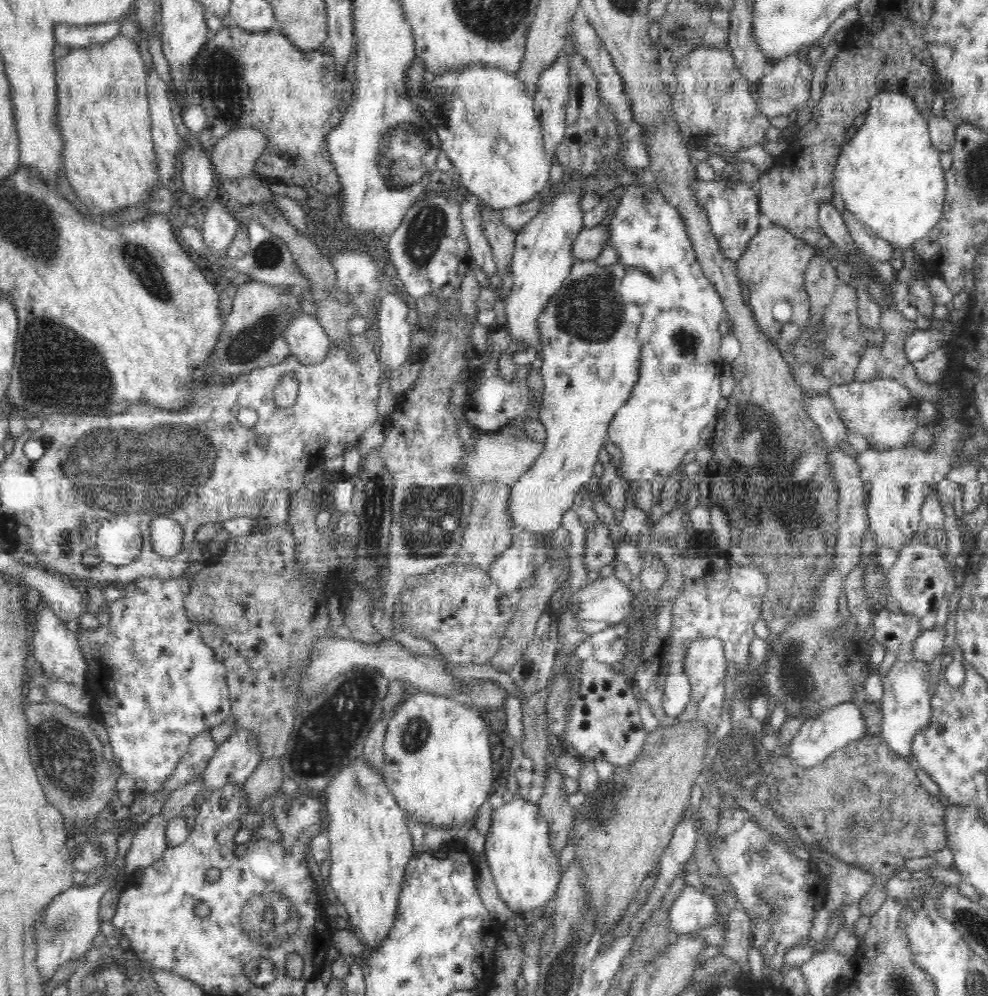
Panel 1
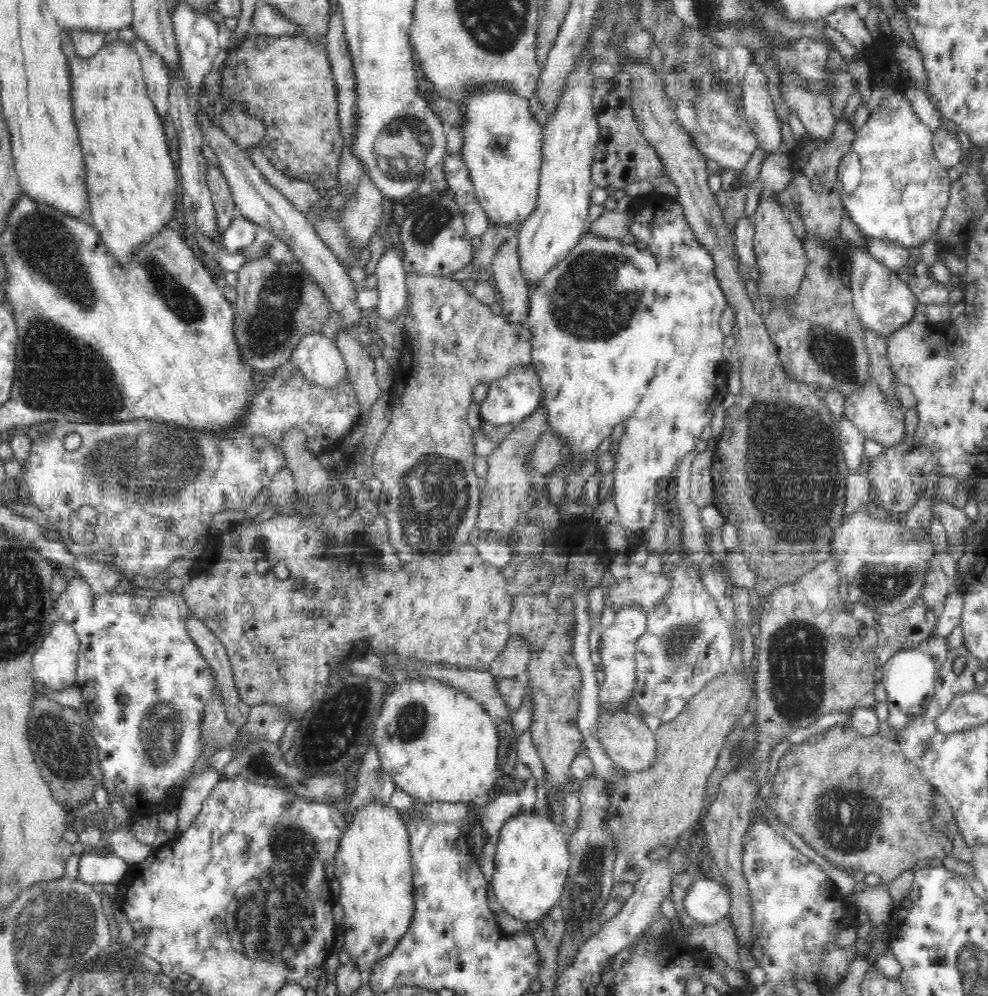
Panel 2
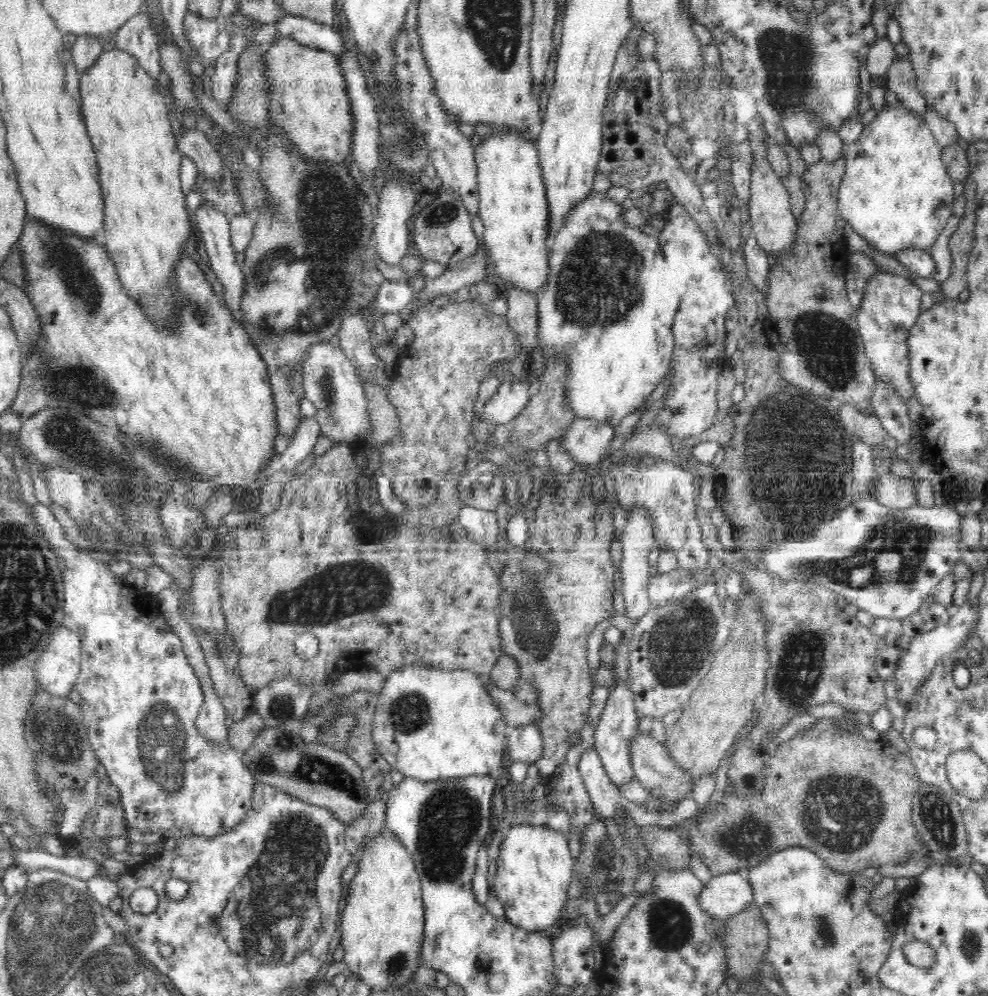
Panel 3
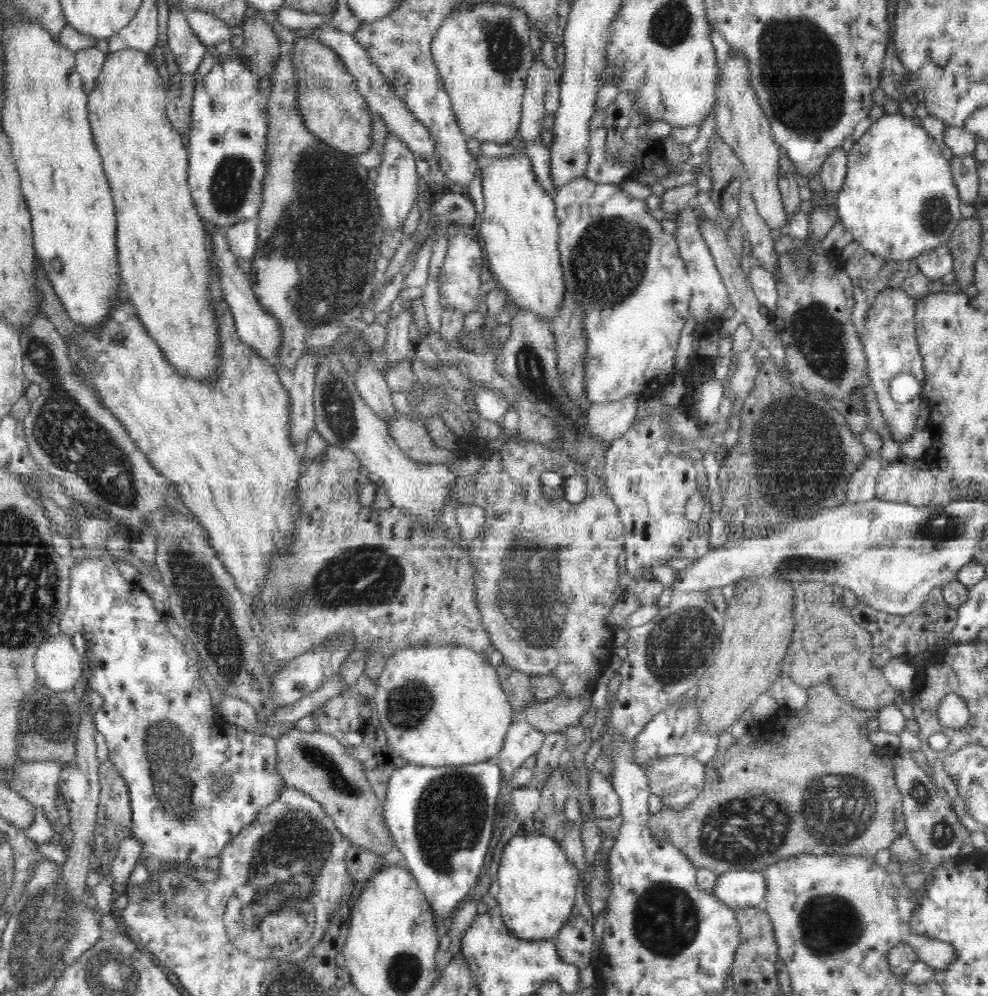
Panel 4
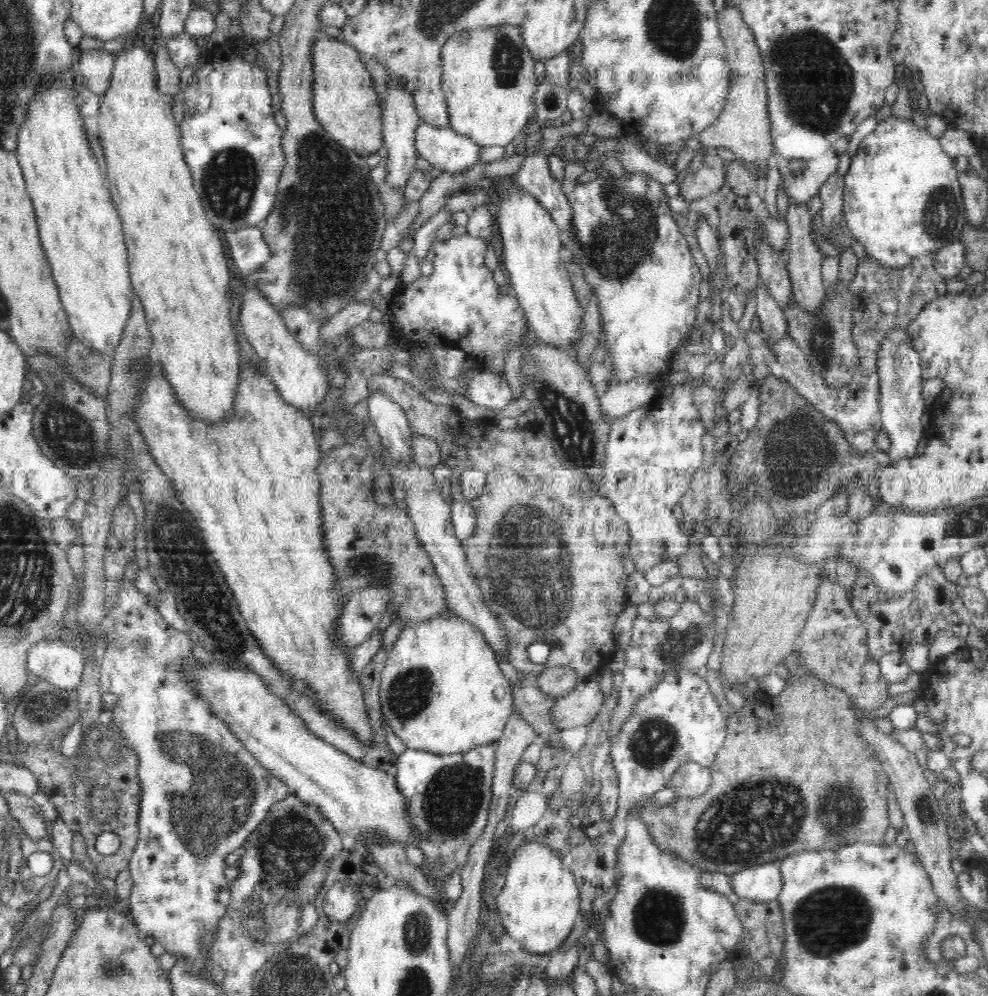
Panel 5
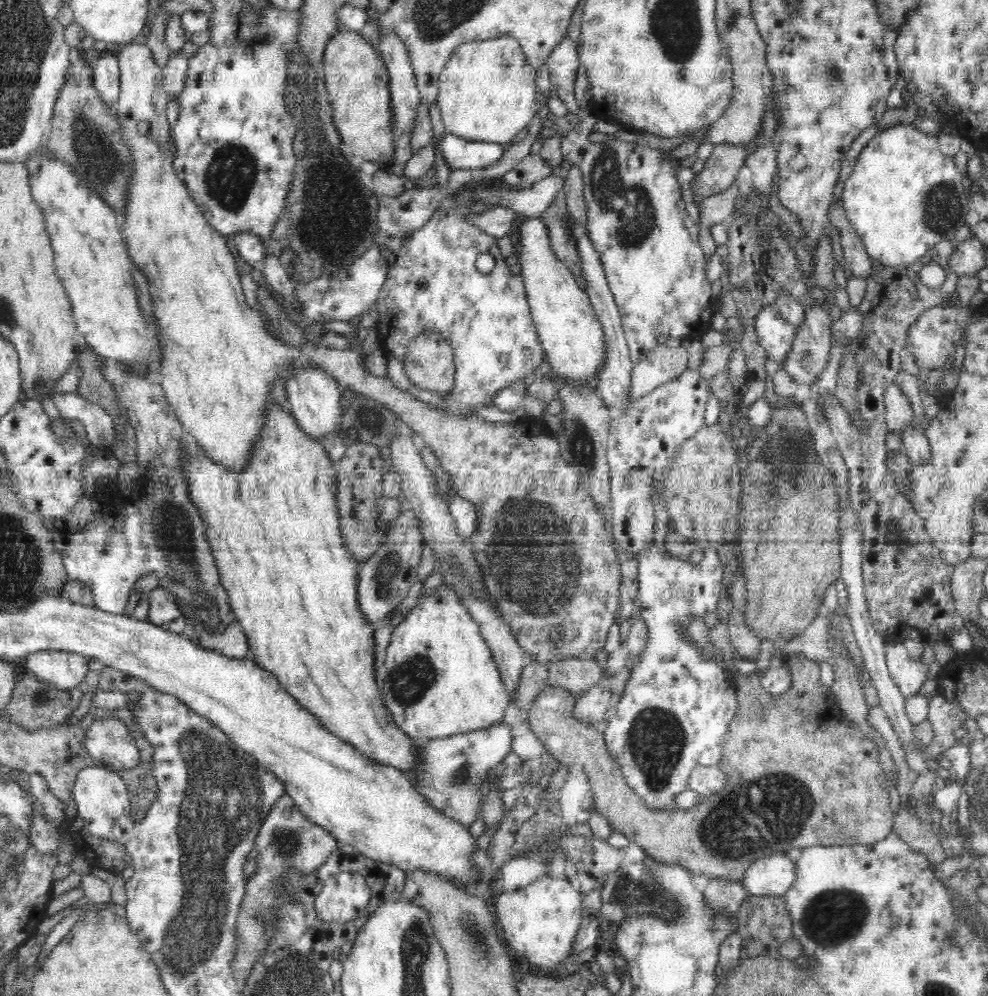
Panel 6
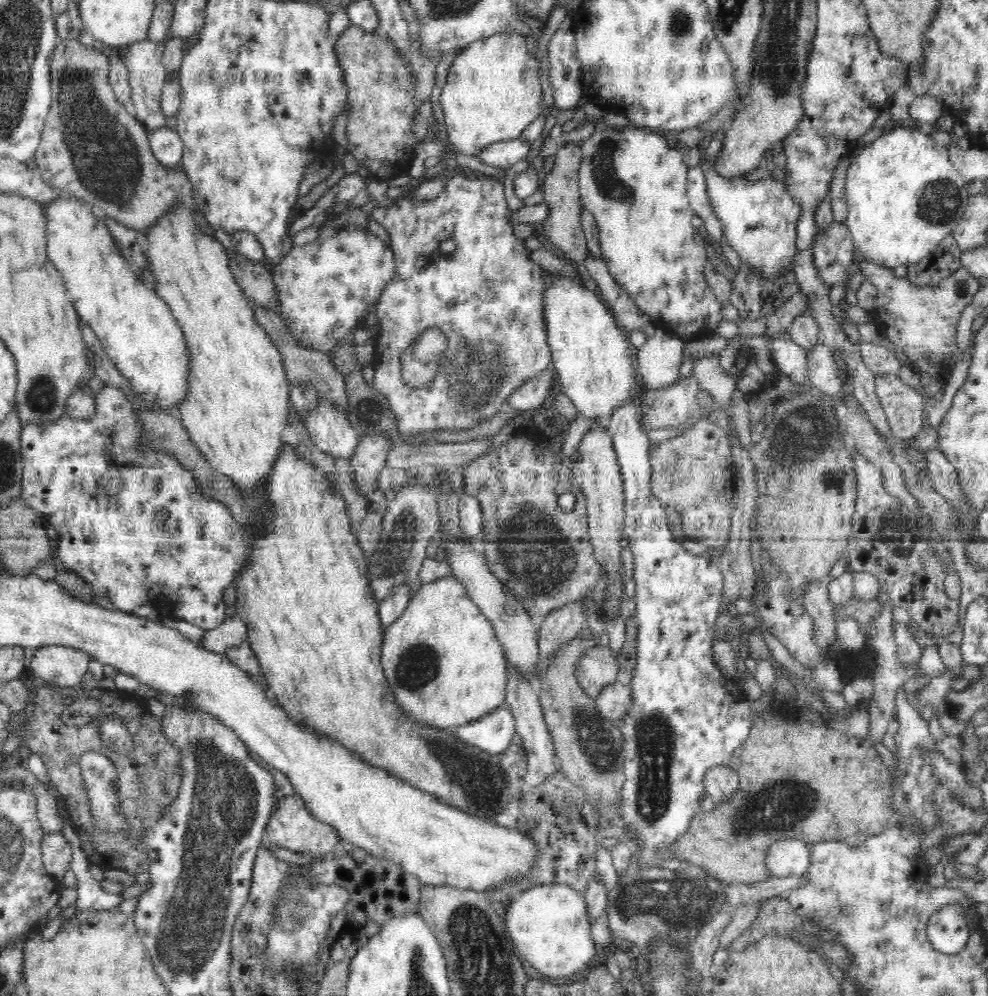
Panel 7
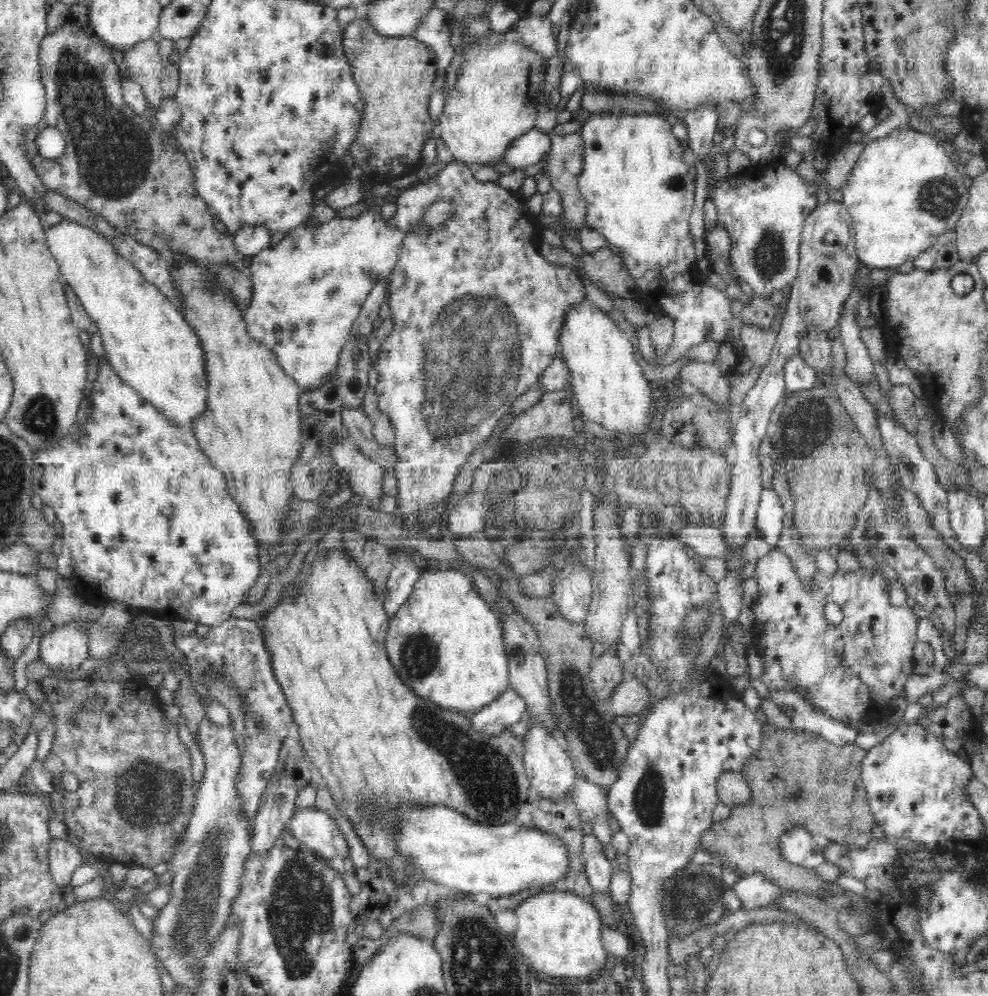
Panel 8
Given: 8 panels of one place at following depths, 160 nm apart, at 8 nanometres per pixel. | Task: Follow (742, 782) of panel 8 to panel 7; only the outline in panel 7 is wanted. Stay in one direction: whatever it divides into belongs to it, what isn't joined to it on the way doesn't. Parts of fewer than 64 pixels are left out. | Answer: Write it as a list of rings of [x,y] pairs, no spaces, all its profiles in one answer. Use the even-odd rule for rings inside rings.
[[[718,765],[708,769],[703,778],[703,787],[715,804],[730,800],[739,785],[739,776],[727,765]]]

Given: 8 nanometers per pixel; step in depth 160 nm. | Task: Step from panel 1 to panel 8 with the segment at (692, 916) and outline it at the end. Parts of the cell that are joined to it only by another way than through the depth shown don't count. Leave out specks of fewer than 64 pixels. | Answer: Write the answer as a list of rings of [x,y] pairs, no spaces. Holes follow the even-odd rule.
[[[801,826],[790,828],[779,838],[779,849],[783,859],[792,865],[807,869],[815,869],[824,863],[823,850],[825,848],[826,846],[818,844],[814,836]]]

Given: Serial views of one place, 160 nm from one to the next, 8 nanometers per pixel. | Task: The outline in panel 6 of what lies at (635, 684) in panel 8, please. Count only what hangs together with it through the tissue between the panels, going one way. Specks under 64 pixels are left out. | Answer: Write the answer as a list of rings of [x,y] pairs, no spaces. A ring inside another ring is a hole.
[[[596,683],[587,688],[574,703],[571,716],[580,722],[593,724],[602,721],[608,712],[612,693],[605,683]]]

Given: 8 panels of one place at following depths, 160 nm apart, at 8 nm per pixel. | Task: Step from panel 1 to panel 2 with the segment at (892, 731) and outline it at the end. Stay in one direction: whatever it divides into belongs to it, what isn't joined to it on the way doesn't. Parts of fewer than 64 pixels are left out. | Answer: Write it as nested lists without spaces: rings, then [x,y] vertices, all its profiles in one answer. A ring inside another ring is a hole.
[[[926,638],[916,648],[900,650],[891,655],[887,663],[880,668],[883,672],[883,684],[887,692],[888,724],[896,733],[904,730],[914,718],[924,714],[934,695],[935,682],[949,650],[946,638]]]

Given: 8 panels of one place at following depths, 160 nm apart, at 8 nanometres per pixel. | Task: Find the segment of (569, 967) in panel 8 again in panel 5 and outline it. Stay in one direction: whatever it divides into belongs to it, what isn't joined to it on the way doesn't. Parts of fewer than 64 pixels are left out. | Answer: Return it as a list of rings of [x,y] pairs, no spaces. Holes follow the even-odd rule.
[[[527,842],[519,846],[509,860],[501,881],[496,905],[505,932],[518,940],[521,948],[537,955],[562,948],[574,922],[579,921],[580,893],[576,877],[562,867],[561,856],[548,845]]]

